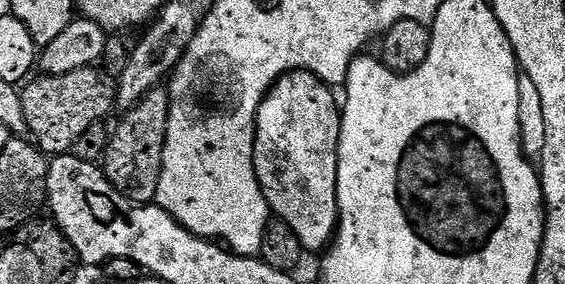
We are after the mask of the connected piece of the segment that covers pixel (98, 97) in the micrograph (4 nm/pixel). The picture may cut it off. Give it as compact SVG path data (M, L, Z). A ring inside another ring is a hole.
M92 66L63 75L42 73L39 79L31 78L21 88L24 119L33 142L43 155L53 157L70 153L90 125L109 120L110 110L116 107L116 87L113 82L106 83L107 76L98 70L97 66Z

